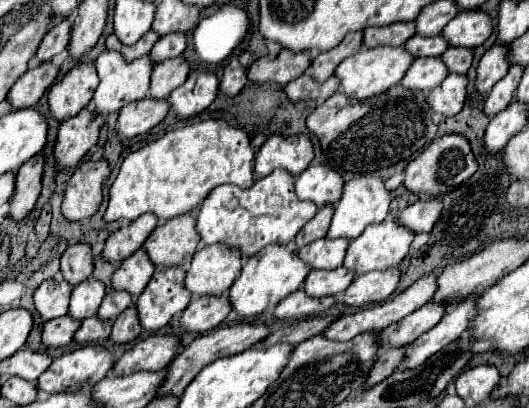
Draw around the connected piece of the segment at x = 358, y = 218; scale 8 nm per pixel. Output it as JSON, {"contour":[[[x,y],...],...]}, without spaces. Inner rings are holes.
{"contour":[[[364,175],[358,179],[352,179],[344,185],[344,193],[342,199],[336,203],[334,207],[334,217],[330,223],[330,229],[326,233],[326,239],[354,239],[358,237],[368,225],[372,223],[380,223],[384,221],[384,217],[388,215],[388,207],[390,207],[390,193],[384,189],[384,183],[380,177],[374,175]]]}

